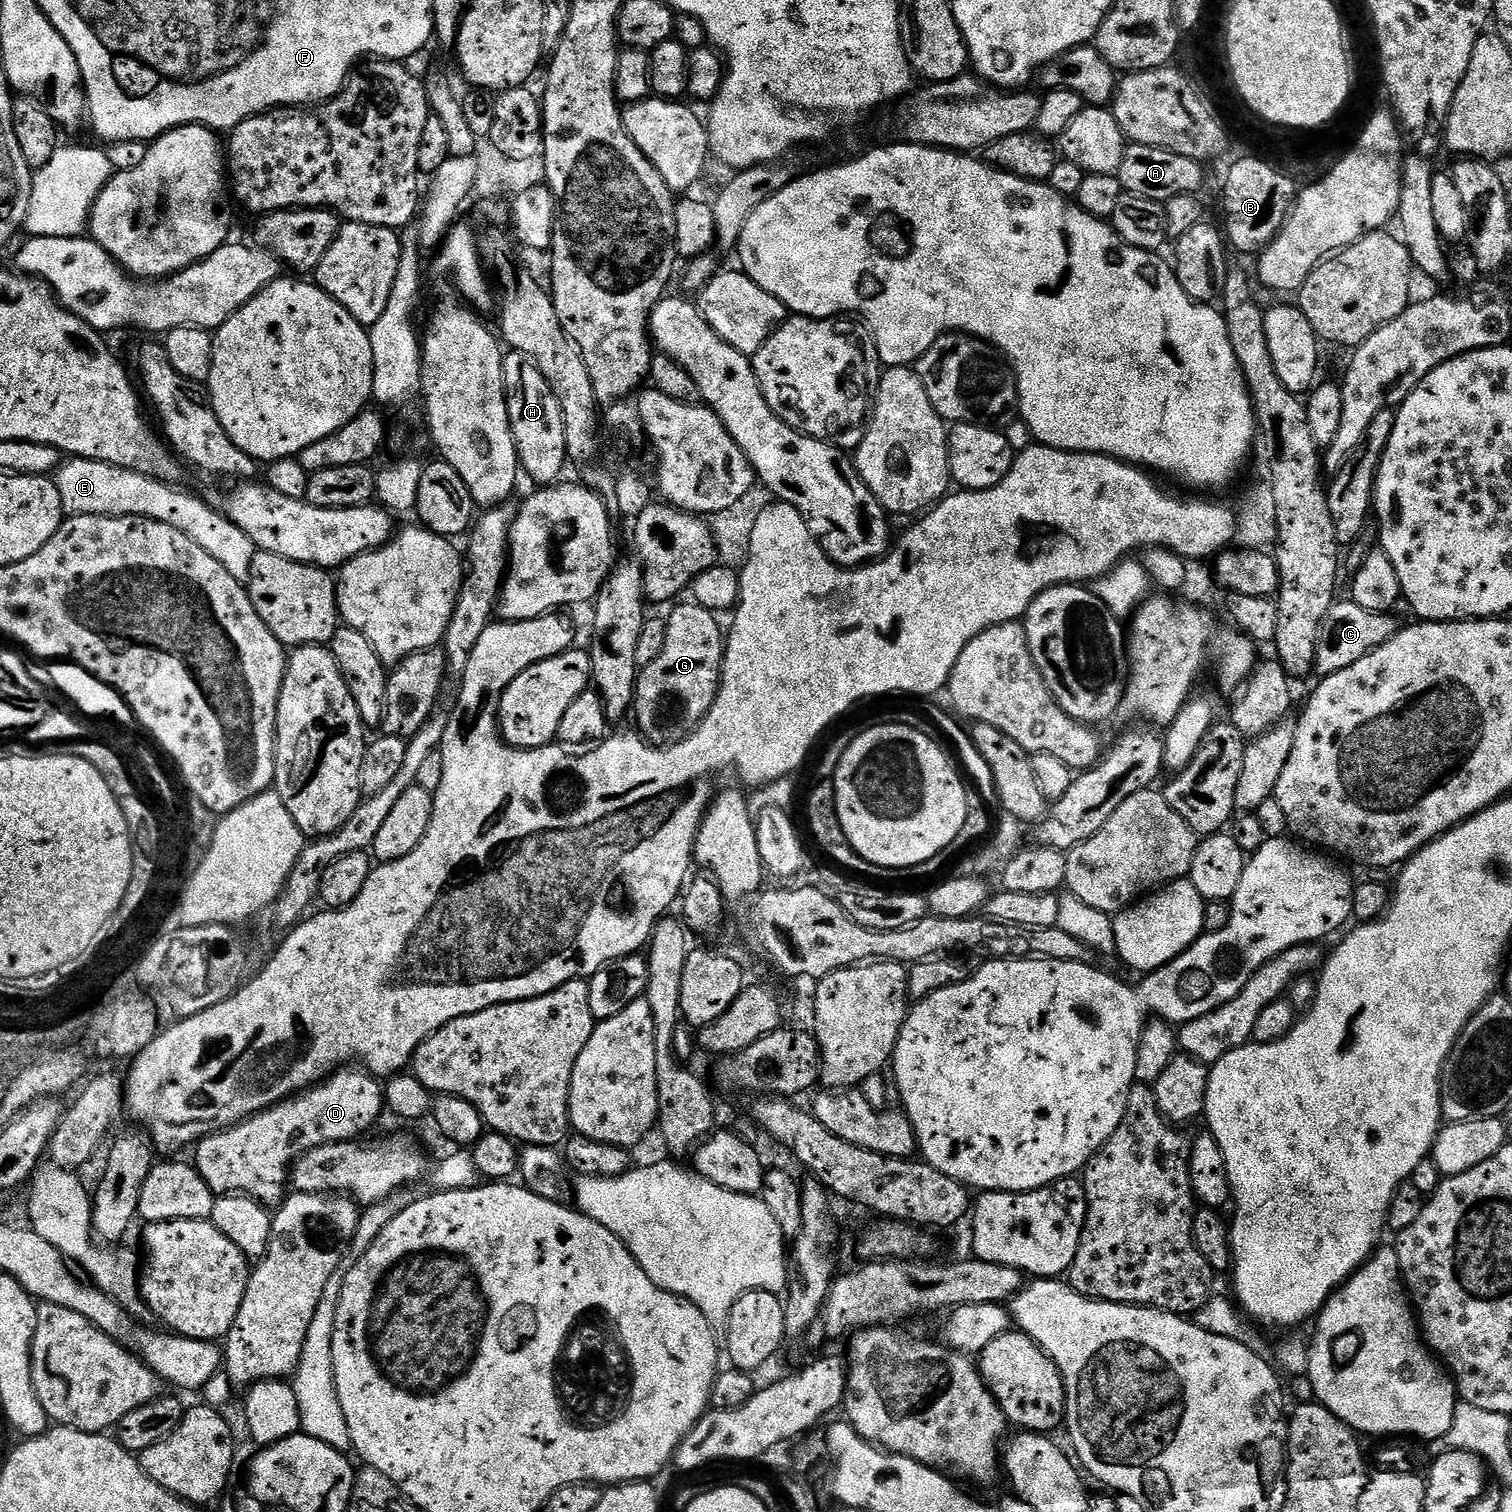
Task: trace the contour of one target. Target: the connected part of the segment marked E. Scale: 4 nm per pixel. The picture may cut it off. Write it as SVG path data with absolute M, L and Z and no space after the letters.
M76 457L65 461L57 469L54 479L67 517L138 516L174 526L198 543L211 557L217 558L240 583L248 582L250 566L258 551L253 540L221 511L215 511L194 495L182 492L175 485L156 480L152 476L140 475L136 471L110 463Z

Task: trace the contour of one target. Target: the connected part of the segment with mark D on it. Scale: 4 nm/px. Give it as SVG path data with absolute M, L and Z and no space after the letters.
M345 1066L332 1073L323 1082L317 1083L315 1086L289 1098L280 1101L280 1103L274 1105L272 1108L265 1108L256 1116L252 1116L249 1120L243 1120L241 1124L235 1124L232 1128L227 1128L225 1132L213 1132L212 1135L204 1137L195 1145L194 1151L196 1151L196 1157L194 1157L194 1163L198 1171L202 1174L202 1178L206 1178L206 1186L210 1186L210 1190L217 1194L243 1194L246 1196L252 1196L254 1199L260 1201L265 1206L276 1206L285 1199L286 1191L284 1192L284 1183L287 1185L290 1180L290 1169L305 1152L314 1150L318 1146L323 1144L342 1144L345 1142L355 1141L363 1132L368 1132L376 1124L376 1119L380 1115L385 1115L386 1105L384 1103L384 1088L381 1081L377 1077L373 1076L371 1072L365 1070L360 1066Z

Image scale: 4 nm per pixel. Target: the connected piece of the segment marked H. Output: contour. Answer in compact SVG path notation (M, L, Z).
M509 351L503 357L504 393L510 418L510 430L514 434L514 446L520 459L520 466L525 477L536 483L536 486L551 486L561 479L564 463L570 460L566 450L566 426L562 426L562 406L558 406L558 398L554 398L554 390L550 390L550 382L542 378L542 370L534 366L530 358L521 352Z

